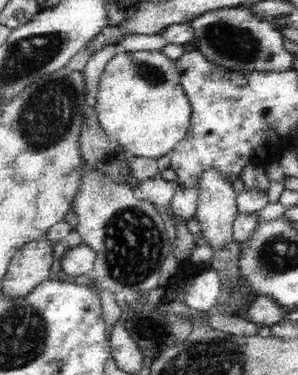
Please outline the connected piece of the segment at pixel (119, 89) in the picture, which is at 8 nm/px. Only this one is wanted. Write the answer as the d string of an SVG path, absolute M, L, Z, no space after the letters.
M119 50L99 77L95 105L105 133L119 142L127 155L159 159L170 154L185 137L192 117L189 99L182 87L175 60L160 51Z

